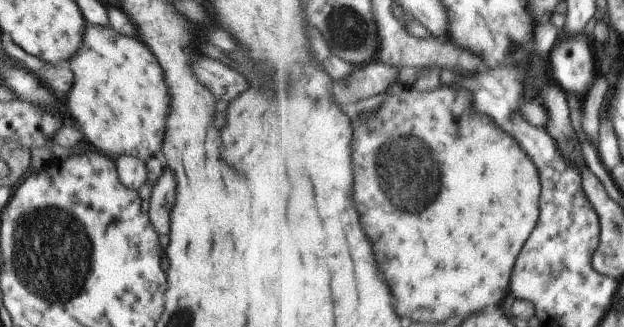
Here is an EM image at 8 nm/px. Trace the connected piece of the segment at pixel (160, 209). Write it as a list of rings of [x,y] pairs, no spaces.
[[[162,166],[165,172],[152,185],[151,197],[149,198],[148,220],[157,235],[167,234],[167,222],[169,222],[169,210],[173,202],[173,178],[171,172]]]

